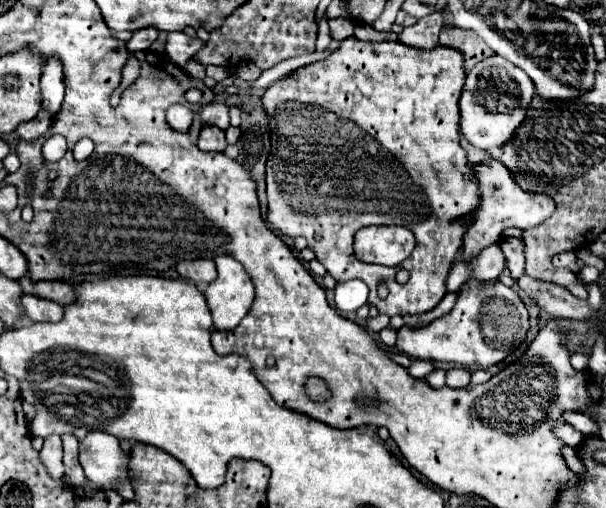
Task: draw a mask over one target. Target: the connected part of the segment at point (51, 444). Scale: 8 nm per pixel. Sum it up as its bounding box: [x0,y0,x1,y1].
[40,436,64,478]

